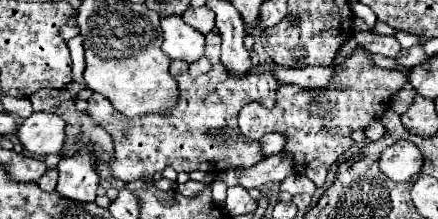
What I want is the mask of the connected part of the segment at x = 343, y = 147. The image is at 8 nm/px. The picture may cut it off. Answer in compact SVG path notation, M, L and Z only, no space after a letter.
M356 50L342 66L338 66L334 70L334 82L338 82L340 90L304 90L296 84L284 84L278 88L278 94L276 94L278 106L274 106L274 110L266 110L264 106L258 106L258 102L246 104L238 116L240 132L250 140L260 140L264 134L278 132L278 130L290 134L290 142L286 142L286 152L290 152L294 156L296 174L308 176L316 186L322 186L326 180L328 168L354 144L354 140L350 138L350 132L362 130L368 122L380 118L380 114L386 112L386 108L388 108L390 96L394 92L398 92L400 86L406 82L406 76L400 70L378 68L374 64L370 52Z

